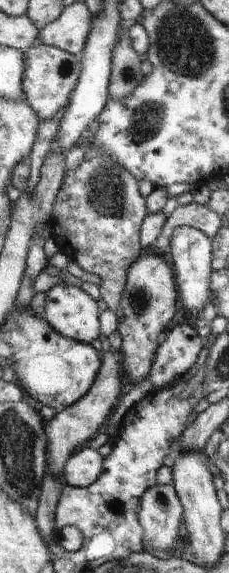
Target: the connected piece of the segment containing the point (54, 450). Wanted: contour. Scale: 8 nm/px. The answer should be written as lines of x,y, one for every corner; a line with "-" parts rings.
99,351
100,366
96,377
92,380
88,391
78,398
72,405
65,407
62,411
45,421
44,435
46,435
46,463
45,469
50,469
56,477
62,476
62,467
74,447
82,445
88,439
93,439
94,433
98,427
106,422
106,417
110,416
119,401
120,387
122,387
120,378
120,357
117,353
110,351

